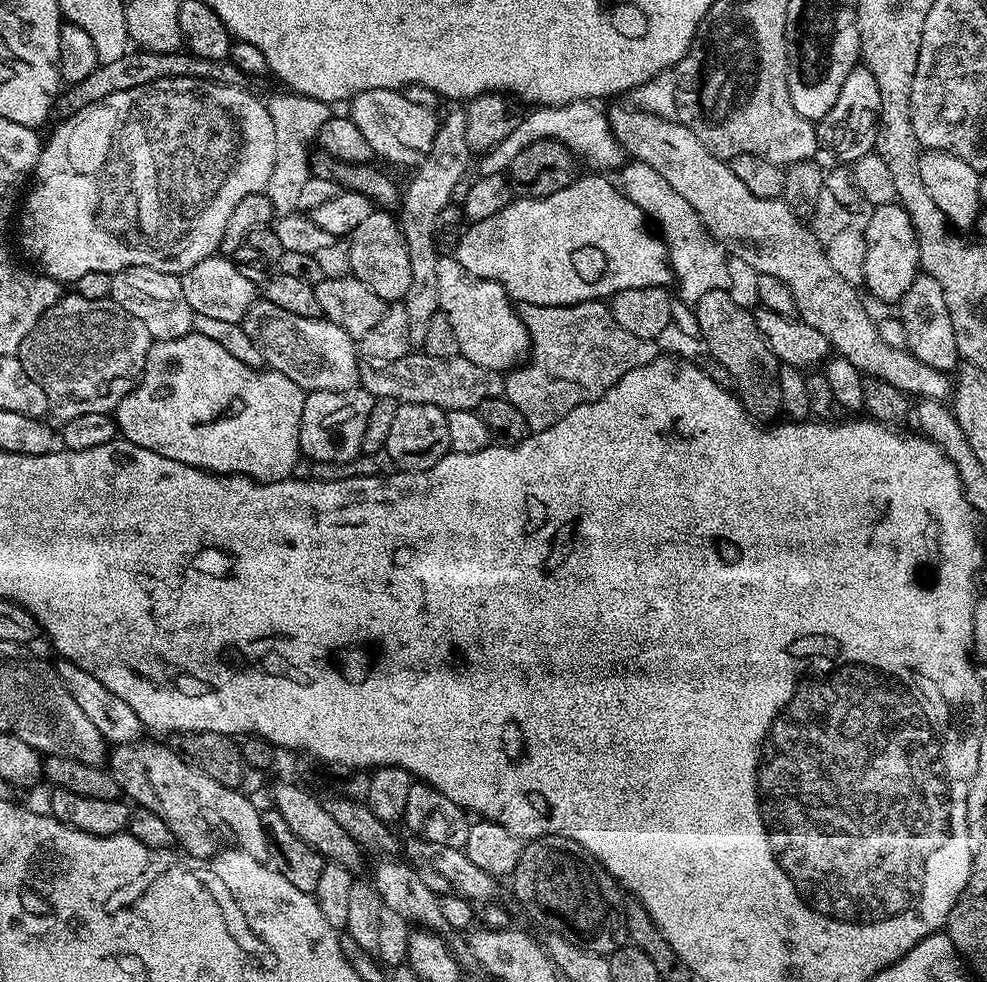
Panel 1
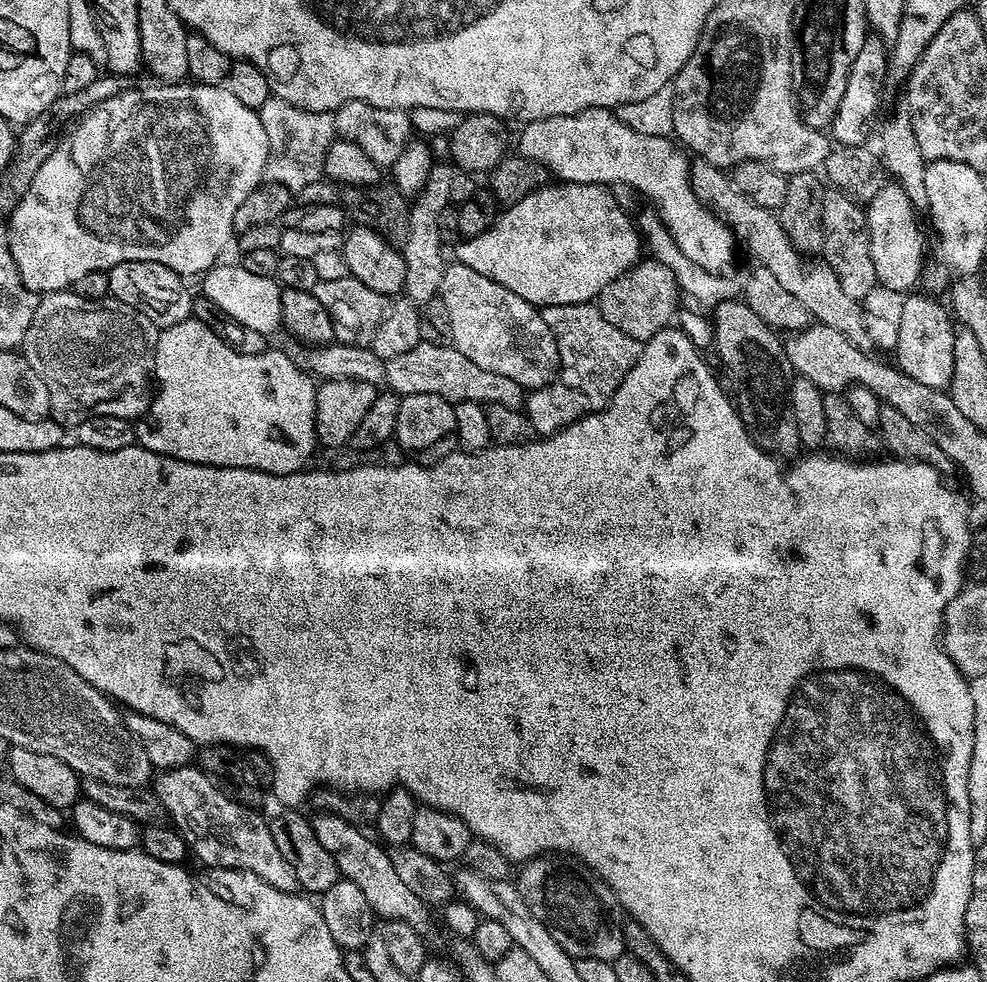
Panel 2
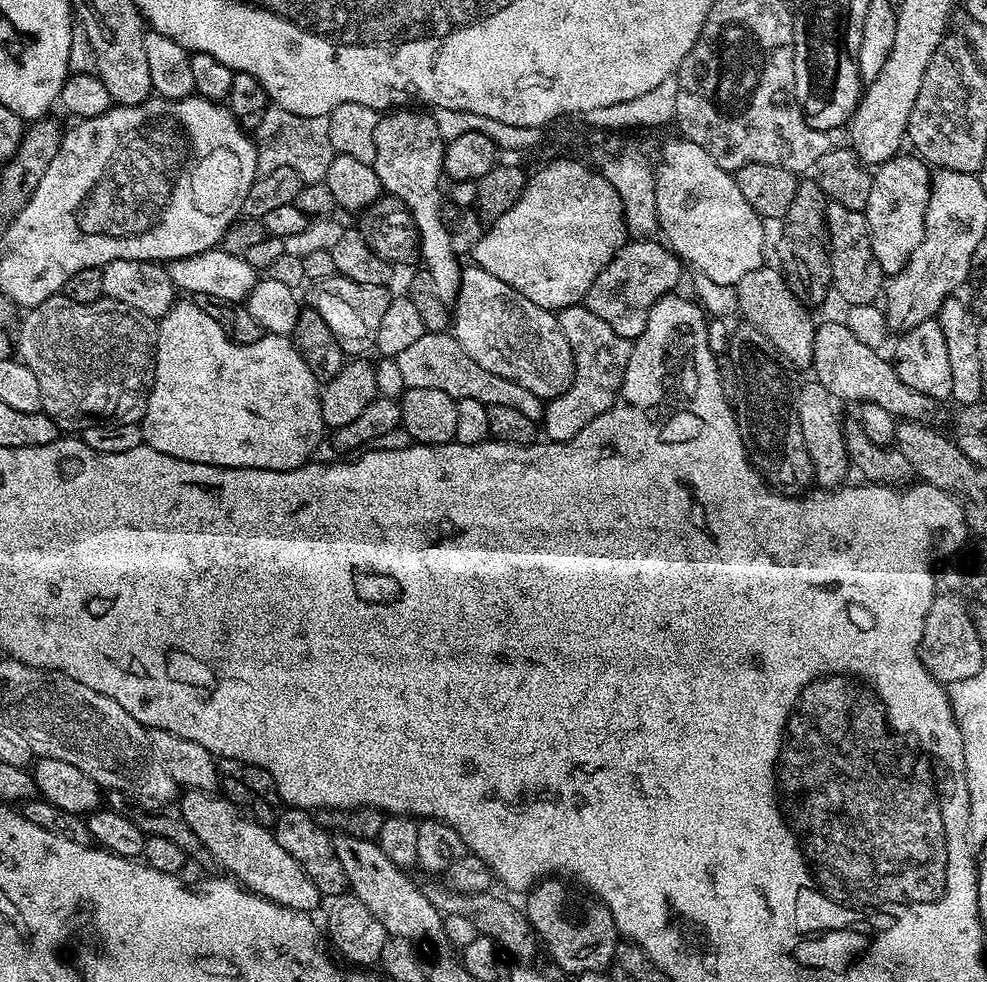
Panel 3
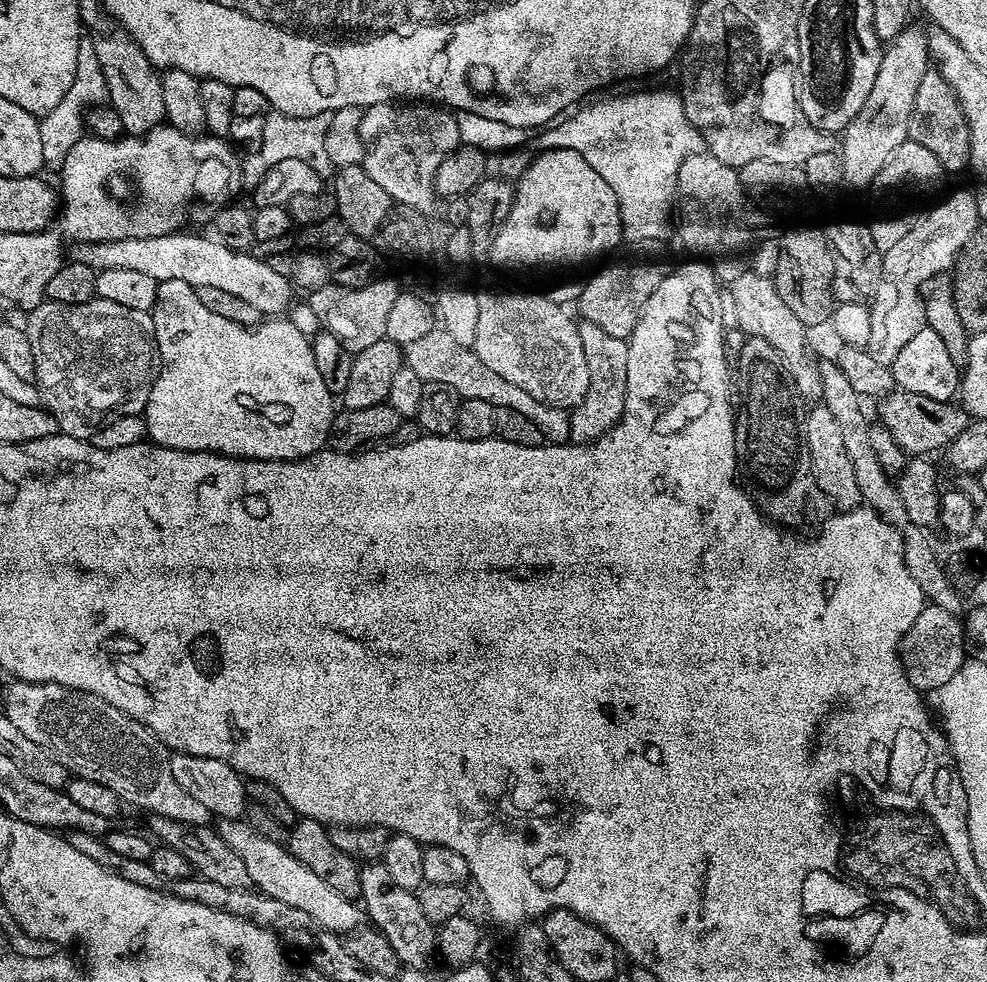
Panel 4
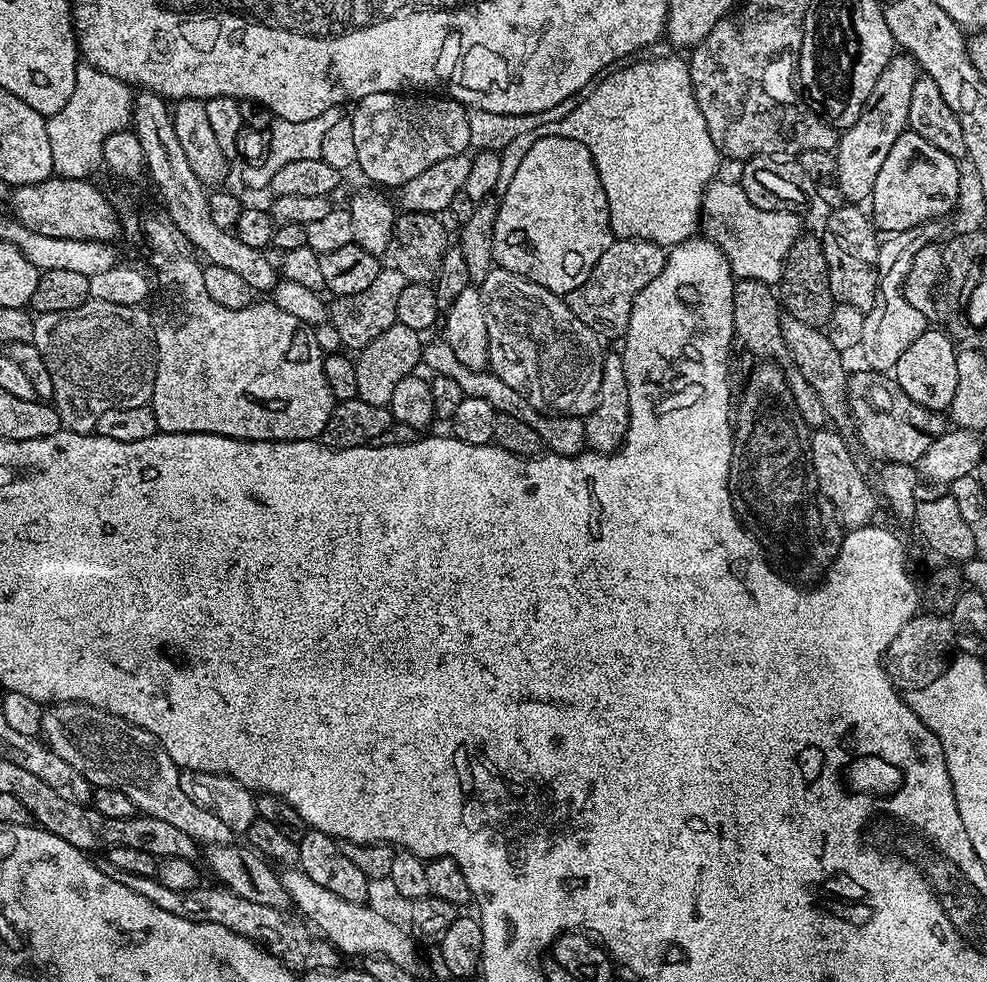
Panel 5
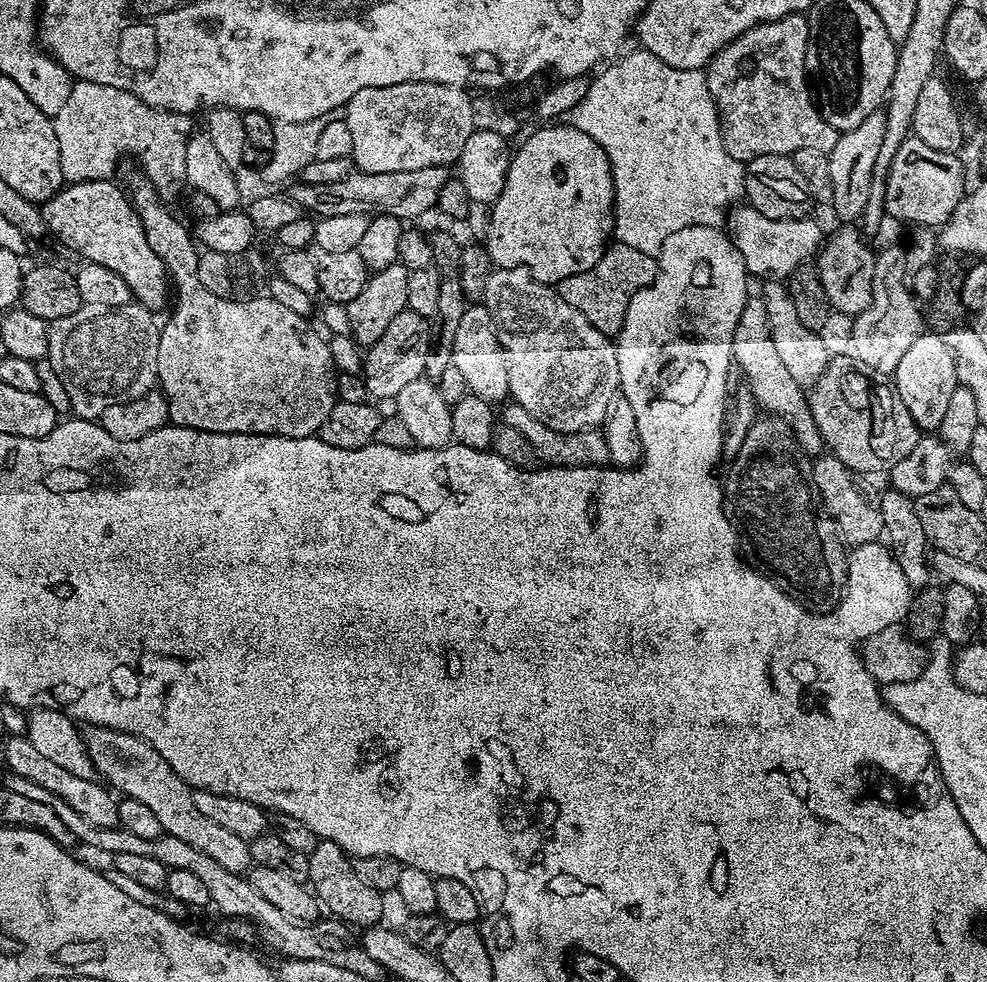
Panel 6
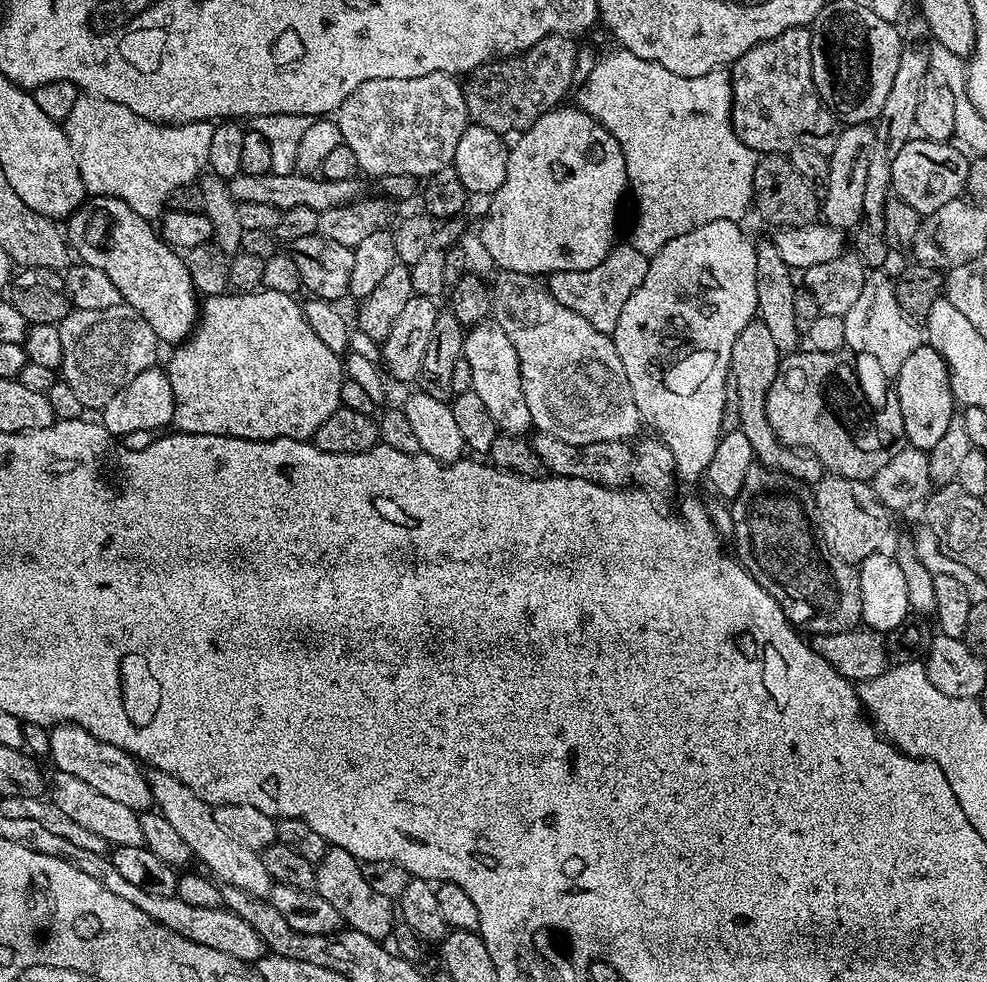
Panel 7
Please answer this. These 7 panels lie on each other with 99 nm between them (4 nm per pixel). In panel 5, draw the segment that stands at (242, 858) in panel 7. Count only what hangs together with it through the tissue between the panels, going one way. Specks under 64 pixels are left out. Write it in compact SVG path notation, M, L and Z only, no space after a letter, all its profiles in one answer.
M61 700L49 704L40 717L42 739L58 758L70 762L78 774L88 779L96 788L122 790L130 802L143 815L162 818L178 830L190 834L197 845L231 844L234 833L226 822L214 818L210 810L202 810L182 791L181 769L177 768L170 754L158 742L154 734L134 726L101 708L82 702Z

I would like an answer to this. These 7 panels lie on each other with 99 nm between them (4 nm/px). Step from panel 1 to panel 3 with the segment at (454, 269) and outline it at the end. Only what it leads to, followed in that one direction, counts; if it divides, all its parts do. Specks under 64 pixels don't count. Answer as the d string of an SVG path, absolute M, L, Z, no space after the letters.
M469 266L461 271L454 301L454 335L478 366L490 370L490 374L510 378L518 386L526 386L539 400L553 400L572 385L576 359L566 334L562 334L557 313L534 306L530 298L506 286L494 274L486 274L486 270Z

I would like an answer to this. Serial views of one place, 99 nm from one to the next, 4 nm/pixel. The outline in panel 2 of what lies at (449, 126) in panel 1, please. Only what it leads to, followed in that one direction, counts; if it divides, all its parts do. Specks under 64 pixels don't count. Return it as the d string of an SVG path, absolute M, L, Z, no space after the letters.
M433 163L426 186L415 197L414 203L408 210L408 232L402 241L402 251L406 262L406 282L403 295L417 306L423 306L437 299L442 282L442 274L446 257L444 257L445 245L440 239L440 227L442 219L440 212L448 208L452 200L452 179L458 176L457 169L451 163Z

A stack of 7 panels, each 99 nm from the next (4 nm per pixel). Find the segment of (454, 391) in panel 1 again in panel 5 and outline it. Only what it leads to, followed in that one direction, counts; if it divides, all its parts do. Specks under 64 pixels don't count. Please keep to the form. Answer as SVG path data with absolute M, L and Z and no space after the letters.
M436 338L429 344L427 341L423 345L422 364L425 369L429 368L429 373L454 378L454 382L458 382L458 386L462 386L465 396L483 398L485 402L490 402L490 406L494 406L496 413L514 414L514 418L522 418L522 422L527 422L533 430L538 430L538 438L542 438L545 449L551 455L578 456L585 451L584 421L581 417L546 416L543 412L536 412L534 406L530 406L530 402L526 402L526 398L522 398L522 394L518 394L518 390L506 386L506 382L502 382L502 378L498 378L491 370L467 368L462 362L458 362L458 358L454 358L454 350L450 350L450 346L444 339Z

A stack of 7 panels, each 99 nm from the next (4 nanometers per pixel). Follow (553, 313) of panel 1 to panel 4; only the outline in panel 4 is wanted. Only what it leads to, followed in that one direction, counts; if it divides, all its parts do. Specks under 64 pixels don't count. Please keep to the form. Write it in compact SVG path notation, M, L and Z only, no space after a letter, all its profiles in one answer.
M580 320L577 323L578 338L582 338L582 350L586 350L586 370L590 370L590 386L586 398L577 408L571 409L568 421L570 434L568 440L574 444L589 444L604 436L622 418L626 406L626 358L628 342L606 334L594 322Z

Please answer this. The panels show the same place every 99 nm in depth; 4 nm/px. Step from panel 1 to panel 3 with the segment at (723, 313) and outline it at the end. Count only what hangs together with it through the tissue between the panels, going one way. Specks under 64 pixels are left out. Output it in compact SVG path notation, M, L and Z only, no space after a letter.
M747 322L741 325L733 327L726 359L732 363L730 371L738 378L734 411L748 460L769 488L785 496L803 494L813 487L814 477L806 442L802 442L802 426L798 426L798 388L795 383L792 385L793 369L762 330Z

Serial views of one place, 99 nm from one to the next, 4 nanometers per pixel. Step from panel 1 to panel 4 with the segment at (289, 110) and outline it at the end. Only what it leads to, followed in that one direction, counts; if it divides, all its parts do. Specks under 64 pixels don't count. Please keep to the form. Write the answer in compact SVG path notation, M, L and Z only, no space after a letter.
M272 110L263 117L260 126L260 145L248 157L245 155L242 160L242 184L245 189L256 188L258 182L262 182L266 170L270 170L270 166L275 166L286 158L299 158L301 162L308 163L312 169L318 170L318 174L325 178L333 175L334 166L330 162L330 157L326 155L326 130L330 126L329 113L287 116Z

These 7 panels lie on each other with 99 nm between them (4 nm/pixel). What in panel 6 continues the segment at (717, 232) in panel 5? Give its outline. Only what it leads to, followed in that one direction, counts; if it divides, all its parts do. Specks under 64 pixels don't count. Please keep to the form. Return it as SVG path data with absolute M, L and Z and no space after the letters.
M750 206L740 207L733 207L727 213L726 231L732 237L738 254L742 254L742 262L749 277L787 278L819 253L826 232L823 232L812 218L775 220L766 218L766 214L758 214L758 210Z

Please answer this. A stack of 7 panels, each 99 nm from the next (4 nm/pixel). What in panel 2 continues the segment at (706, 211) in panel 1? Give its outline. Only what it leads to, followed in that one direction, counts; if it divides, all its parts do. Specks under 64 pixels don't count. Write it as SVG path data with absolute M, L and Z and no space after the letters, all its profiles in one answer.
M699 158L693 159L690 164L690 179L692 181L692 189L694 194L700 201L708 205L721 219L727 221L729 228L732 229L732 233L736 235L737 241L741 245L746 246L747 252L756 260L754 261L759 267L764 267L777 278L778 282L790 294L794 295L794 298L798 298L802 302L802 306L805 306L809 312L809 315L819 324L831 326L842 333L846 338L850 338L852 342L859 349L869 351L873 346L871 329L867 325L866 314L862 312L863 305L856 301L848 294L846 290L842 288L842 284L838 282L837 275L830 270L828 264L822 260L816 262L806 263L805 255L800 253L797 248L793 245L790 238L787 236L786 230L780 223L780 217L776 212L766 210L762 206L754 206L751 204L746 197L744 197L736 185L732 183L732 177L725 169L715 168L709 160L701 160Z

